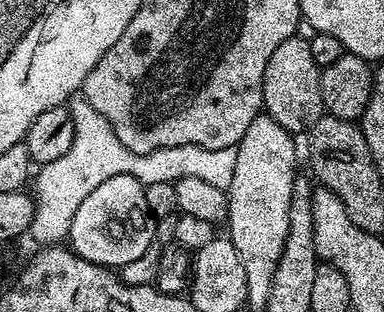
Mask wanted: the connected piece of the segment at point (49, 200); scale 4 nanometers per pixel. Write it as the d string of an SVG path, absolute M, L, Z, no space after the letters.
M76 97L71 100L70 110L74 121L74 141L70 141L66 153L62 153L57 160L43 164L34 175L36 208L30 235L37 239L37 244L56 245L67 240L74 213L78 213L78 205L82 205L82 201L86 201L86 197L90 197L90 193L94 193L94 189L98 189L98 185L102 185L102 181L108 181L110 177L129 175L145 185L175 184L182 177L199 177L201 181L215 185L225 192L234 177L235 147L206 149L198 145L178 145L163 147L150 153L134 153L126 145L122 145L122 141L118 141L118 133L114 133L110 121L106 121L106 117L102 117L102 113L94 109L94 105L90 105L82 97Z

